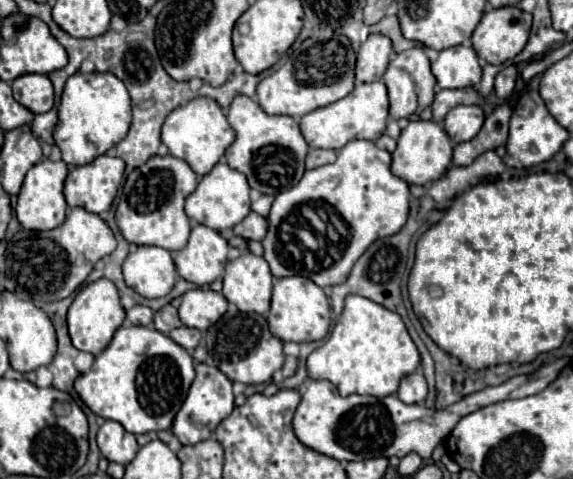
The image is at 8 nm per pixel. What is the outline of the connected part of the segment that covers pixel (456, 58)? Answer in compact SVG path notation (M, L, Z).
M456 45L440 51L440 57L432 63L432 73L440 89L474 87L482 77L478 55L474 53L472 47L464 47L464 45Z

